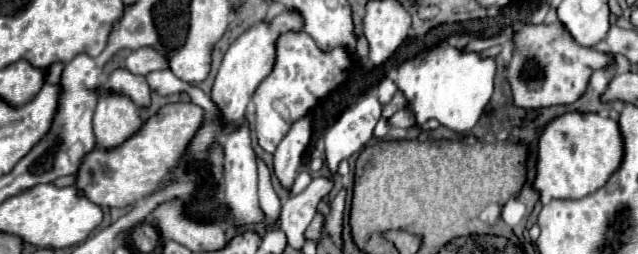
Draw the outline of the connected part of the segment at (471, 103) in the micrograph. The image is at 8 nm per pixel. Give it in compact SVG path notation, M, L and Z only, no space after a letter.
M441 44L429 50L425 58L399 66L397 88L405 94L407 106L413 110L417 124L435 118L455 132L467 132L477 124L493 94L495 72L497 66L493 58L483 60L475 52L461 52L459 48Z

